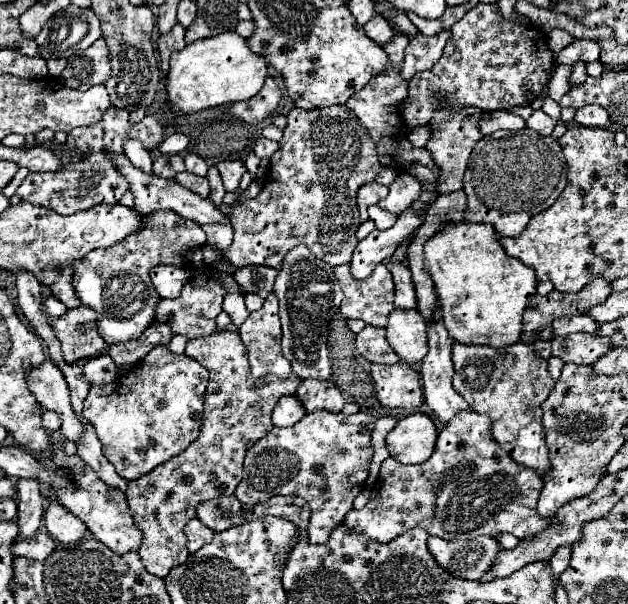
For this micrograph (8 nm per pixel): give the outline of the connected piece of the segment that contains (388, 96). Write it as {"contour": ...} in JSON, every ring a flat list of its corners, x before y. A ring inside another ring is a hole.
{"contour":[[395,34,391,38,391,42,383,44,381,48,387,52,387,58,389,58,387,68,381,74,373,76,363,90,359,90,355,96,351,96,351,100,347,100,347,108,351,112,355,112,355,116,369,130,371,140,375,142,377,152,379,152,379,164,383,168,393,168,397,172,409,172,409,168,413,164,421,164,421,166,427,166,427,168,435,168,433,156,425,148,415,148,407,140,405,134,409,134,409,128,405,128,403,118,399,116,399,110,395,108,397,104,401,104,407,98,407,80,401,78,401,64,403,64,403,50,405,50,405,46,409,42,411,42,409,36]]}

